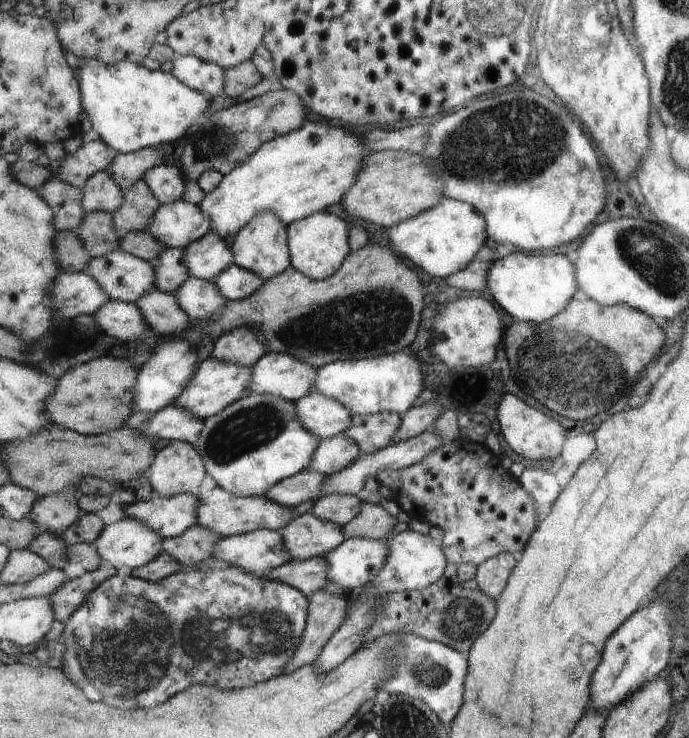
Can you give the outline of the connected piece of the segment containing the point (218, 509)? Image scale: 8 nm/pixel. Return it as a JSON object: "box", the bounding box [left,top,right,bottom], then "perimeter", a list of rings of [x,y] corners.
{"box":[200,487,297,537],"perimeter":[[[222,487],[212,488],[202,498],[200,506],[200,522],[202,526],[208,526],[208,530],[214,530],[223,537],[246,534],[254,530],[270,529],[281,531],[288,522],[292,522],[297,515],[292,507],[280,506],[278,502],[272,502],[270,498],[263,496],[240,497],[224,490]]]}

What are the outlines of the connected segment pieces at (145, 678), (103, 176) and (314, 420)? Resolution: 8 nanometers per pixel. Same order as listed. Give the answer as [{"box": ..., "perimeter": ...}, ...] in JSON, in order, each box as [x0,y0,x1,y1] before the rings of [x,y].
[{"box":[63,566,308,708],"perimeter":[[[224,566],[224,568],[212,568],[208,571],[198,571],[197,569],[192,570],[191,572],[177,572],[172,574],[168,578],[161,580],[160,582],[152,582],[147,579],[140,578],[133,573],[125,576],[119,576],[116,574],[111,579],[108,579],[99,589],[96,589],[94,593],[91,594],[91,597],[88,598],[86,604],[83,604],[76,612],[75,616],[72,617],[70,622],[66,623],[66,632],[63,642],[68,646],[68,652],[64,656],[64,670],[68,675],[68,678],[71,678],[72,682],[75,682],[84,692],[87,694],[87,697],[92,699],[94,702],[106,702],[110,706],[126,706],[126,708],[140,708],[140,706],[160,706],[160,702],[170,702],[176,694],[183,693],[184,690],[190,688],[192,685],[196,684],[208,684],[208,686],[220,686],[222,690],[226,688],[246,688],[246,686],[254,686],[258,682],[264,682],[264,680],[270,680],[271,678],[278,677],[287,670],[287,666],[291,664],[295,658],[296,650],[299,649],[300,642],[303,641],[304,633],[306,628],[304,628],[304,622],[306,622],[306,610],[308,610],[308,604],[306,604],[306,598],[302,596],[302,591],[290,584],[284,582],[272,582],[272,580],[267,580],[265,577],[260,577],[259,575],[252,574],[248,570],[242,570],[238,566]]]},{"box":[84,170,126,213],"perimeter":[[[110,170],[92,176],[84,192],[84,208],[88,213],[92,211],[115,213],[126,202],[126,192],[114,180],[114,174]]]},{"box":[296,390,355,439],"perimeter":[[[313,390],[296,401],[300,422],[320,439],[338,437],[347,432],[355,418],[354,412],[338,399]]]}]

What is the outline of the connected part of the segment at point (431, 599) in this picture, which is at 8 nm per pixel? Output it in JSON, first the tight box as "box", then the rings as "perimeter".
{"box":[362,563,496,654],"perimeter":[[[447,563],[443,576],[426,589],[392,593],[390,598],[384,600],[382,610],[376,612],[372,626],[364,632],[362,645],[372,642],[375,637],[382,634],[402,632],[444,643],[466,654],[474,642],[474,634],[478,636],[480,632],[486,630],[488,622],[492,622],[496,608],[494,608],[494,600],[490,600],[490,596],[486,596],[482,590],[462,588],[456,570],[457,565]]]}

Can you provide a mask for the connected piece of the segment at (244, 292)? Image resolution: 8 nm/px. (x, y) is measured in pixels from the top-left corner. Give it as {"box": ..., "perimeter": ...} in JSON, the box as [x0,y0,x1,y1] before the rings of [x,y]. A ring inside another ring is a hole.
{"box":[213,266,266,301],"perimeter":[[[231,266],[230,269],[224,270],[222,274],[213,284],[218,288],[218,292],[222,294],[228,301],[244,300],[248,296],[252,296],[266,280],[262,280],[260,276],[256,276],[250,270],[244,270],[240,266]]]}

